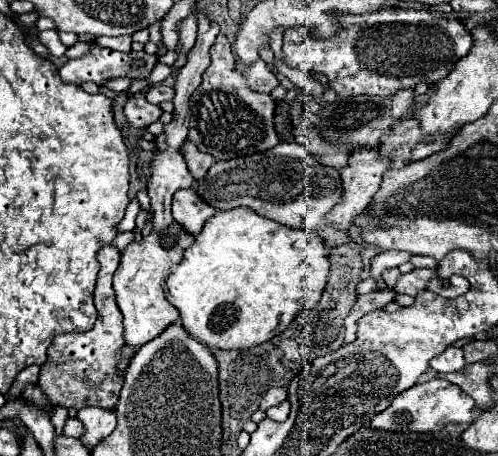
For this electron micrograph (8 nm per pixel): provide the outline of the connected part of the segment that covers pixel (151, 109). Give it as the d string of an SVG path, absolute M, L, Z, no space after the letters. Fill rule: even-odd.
M148 88L132 94L124 106L124 114L126 114L126 120L130 122L130 126L134 128L148 128L152 122L156 122L162 114L162 110L154 104L150 104L146 100L146 92Z

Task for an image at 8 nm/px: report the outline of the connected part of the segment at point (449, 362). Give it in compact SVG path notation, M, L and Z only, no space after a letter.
M456 346L446 348L446 352L442 352L440 356L436 356L434 360L430 360L430 368L434 368L436 372L460 372L466 366L462 350Z

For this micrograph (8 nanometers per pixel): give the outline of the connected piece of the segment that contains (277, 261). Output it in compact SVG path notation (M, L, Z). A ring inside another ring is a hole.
M232 208L218 210L218 214L204 224L194 244L186 248L182 264L178 264L166 280L166 298L180 310L180 322L186 330L202 344L222 350L250 348L284 332L300 310L314 308L328 276L330 260L324 240L318 234L284 226L250 208Z

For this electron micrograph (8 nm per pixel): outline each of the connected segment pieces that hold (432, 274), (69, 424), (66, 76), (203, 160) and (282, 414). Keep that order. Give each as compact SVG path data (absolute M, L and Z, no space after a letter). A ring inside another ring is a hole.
M414 268L412 272L408 274L402 274L394 286L394 290L398 294L410 294L410 296L418 296L420 292L424 292L430 284L432 278L440 278L436 274L436 270L430 270L430 268Z
M68 418L66 424L64 424L62 434L64 434L64 436L70 436L70 438L82 440L82 436L84 436L84 424L82 424L78 418Z
M92 44L90 54L76 60L68 60L58 70L58 74L66 84L82 86L84 82L96 82L98 86L102 86L106 80L112 80L116 76L128 76L134 80L148 78L154 64L156 64L156 56L150 56L146 52L126 54L126 52L116 52ZM136 60L144 60L144 66L134 68Z
M190 142L184 144L184 158L186 158L188 170L194 180L202 180L208 174L210 166L216 162L210 154L198 152L198 148L194 148L194 144L190 144Z
M284 400L282 404L278 404L278 406L270 408L270 410L266 412L266 416L268 416L268 418L272 418L272 420L282 422L282 420L286 420L286 418L288 418L288 412L290 412L290 402L288 402L288 400Z

